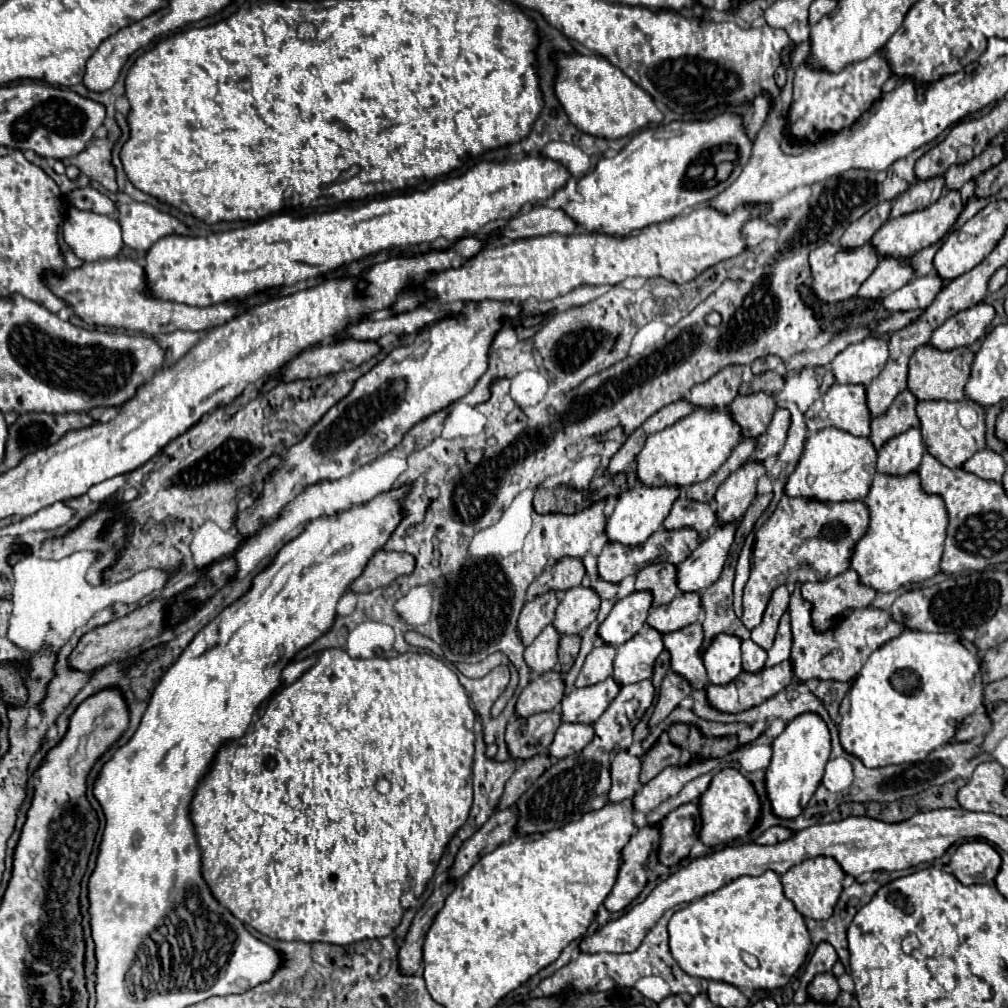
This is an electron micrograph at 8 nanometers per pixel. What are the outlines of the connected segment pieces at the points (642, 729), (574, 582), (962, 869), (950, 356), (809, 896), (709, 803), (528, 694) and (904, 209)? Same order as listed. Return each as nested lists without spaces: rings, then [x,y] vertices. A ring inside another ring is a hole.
[[[651,705],[650,708],[645,712],[640,722],[634,729],[634,740],[635,742],[642,742],[650,733],[648,722],[652,716],[655,706]]]
[[[558,560],[554,566],[548,566],[528,588],[528,598],[546,594],[550,590],[566,592],[568,588],[580,586],[586,570],[582,568],[582,560]]]
[[[974,840],[958,846],[950,860],[952,874],[962,884],[992,884],[1000,868],[1000,854],[986,842]]]
[[[932,344],[920,346],[910,358],[908,368],[908,388],[914,392],[918,400],[964,400],[964,386],[970,378],[970,368],[974,362],[974,352],[970,348],[954,348],[954,350],[938,350]]]
[[[818,856],[804,860],[802,864],[792,866],[786,874],[782,874],[782,884],[784,884],[784,894],[788,900],[796,904],[796,910],[804,918],[814,918],[814,920],[826,920],[832,916],[832,910],[840,898],[842,892],[842,880],[844,880],[844,870],[834,858],[828,856]]]
[[[736,768],[720,770],[712,778],[708,790],[700,796],[700,820],[702,820],[700,840],[708,846],[718,846],[728,844],[736,838],[746,838],[760,818],[760,808],[762,806],[758,794],[748,778],[744,778]]]
[[[558,670],[534,676],[530,684],[522,690],[516,702],[516,712],[520,716],[530,716],[546,710],[554,710],[564,696],[564,680]]]
[[[942,176],[930,178],[930,180],[918,181],[910,190],[906,190],[900,198],[892,202],[892,216],[898,218],[902,214],[922,210],[922,206],[928,206],[940,198],[940,192],[945,187]]]

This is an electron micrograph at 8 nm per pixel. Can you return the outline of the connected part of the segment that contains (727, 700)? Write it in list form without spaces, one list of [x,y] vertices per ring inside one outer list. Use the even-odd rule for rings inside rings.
[[[784,660],[772,668],[762,668],[758,674],[742,672],[738,680],[732,680],[726,686],[710,684],[708,698],[720,712],[742,712],[784,690],[792,678],[794,672],[790,668],[790,660]]]

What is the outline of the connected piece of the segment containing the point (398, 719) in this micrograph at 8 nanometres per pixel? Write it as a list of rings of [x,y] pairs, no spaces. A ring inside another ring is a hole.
[[[340,648],[324,650],[318,658],[318,664],[314,664],[296,682],[282,686],[270,698],[262,718],[252,724],[252,728],[242,738],[232,740],[220,748],[208,776],[204,776],[196,790],[190,818],[202,848],[202,872],[216,900],[238,920],[250,924],[272,940],[328,942],[346,946],[366,938],[382,938],[392,934],[404,914],[400,896],[406,890],[414,892],[416,896],[424,892],[436,870],[436,864],[444,854],[444,848],[468,820],[473,804],[474,722],[476,714],[468,706],[468,696],[458,682],[456,672],[430,654],[406,652],[396,658],[356,660]],[[378,778],[386,778],[390,782],[392,788],[388,794],[380,794],[376,790]]]

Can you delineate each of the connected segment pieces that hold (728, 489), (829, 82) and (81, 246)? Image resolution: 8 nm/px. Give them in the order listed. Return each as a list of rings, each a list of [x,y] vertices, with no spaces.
[[[750,460],[732,472],[718,488],[714,502],[720,522],[738,522],[756,496],[756,482],[766,474],[764,462]]]
[[[882,52],[846,66],[838,74],[812,70],[808,64],[800,64],[794,76],[794,100],[790,106],[790,134],[798,140],[816,142],[826,132],[838,132],[854,124],[862,112],[882,94],[882,84],[890,78],[890,66],[882,58]]]
[[[76,208],[66,216],[62,236],[82,262],[114,258],[122,248],[120,224],[116,220]]]

